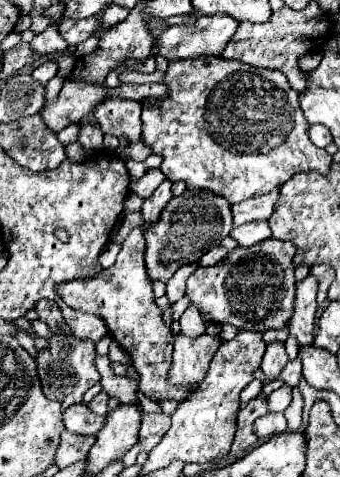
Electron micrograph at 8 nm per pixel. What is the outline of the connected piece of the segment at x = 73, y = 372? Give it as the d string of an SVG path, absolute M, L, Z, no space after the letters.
M39 301L35 311L37 311L39 319L45 321L53 331L49 349L39 351L39 355L37 355L37 369L39 369L43 393L47 399L55 399L63 405L63 409L67 409L73 403L81 403L87 389L91 389L101 379L101 375L95 369L95 363L93 363L95 345L89 345L89 341L75 341L75 337L67 329L65 321L61 321L61 309L53 301Z

